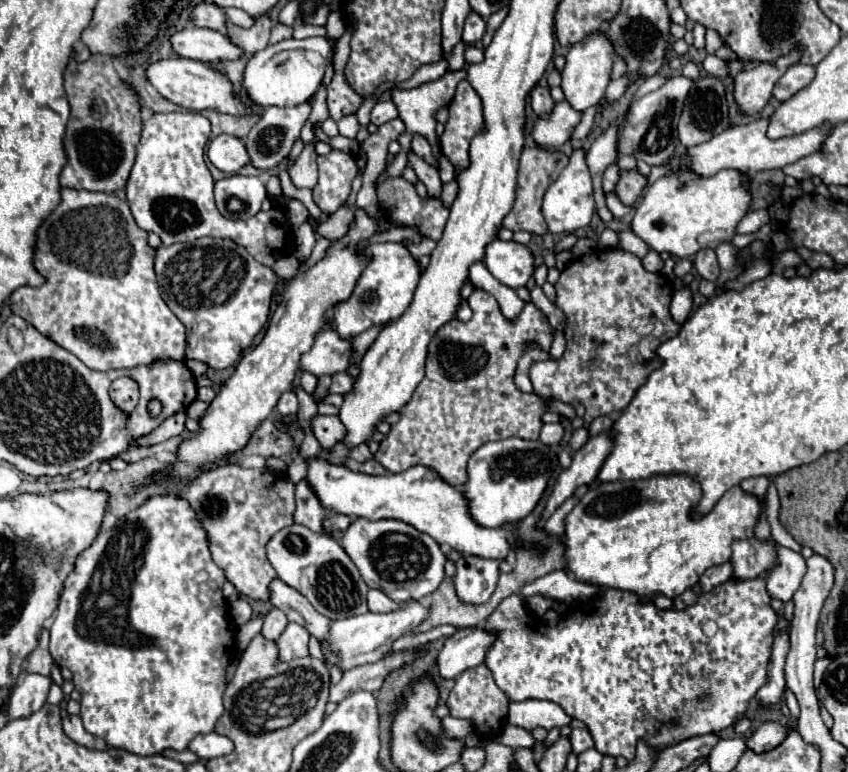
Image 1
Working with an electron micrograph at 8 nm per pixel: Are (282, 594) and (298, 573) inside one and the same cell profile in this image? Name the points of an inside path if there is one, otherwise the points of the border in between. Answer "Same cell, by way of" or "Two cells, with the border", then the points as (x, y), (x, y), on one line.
Two cells, with the border (278, 577), (285, 584), (303, 594), (319, 614), (327, 616)

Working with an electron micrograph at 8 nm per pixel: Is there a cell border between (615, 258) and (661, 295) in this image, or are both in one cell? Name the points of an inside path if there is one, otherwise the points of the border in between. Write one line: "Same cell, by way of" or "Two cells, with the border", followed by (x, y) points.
Same cell, by way of (629, 266), (642, 292)

